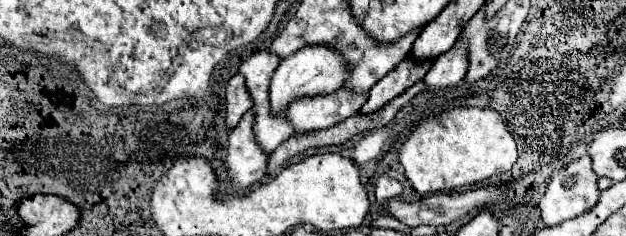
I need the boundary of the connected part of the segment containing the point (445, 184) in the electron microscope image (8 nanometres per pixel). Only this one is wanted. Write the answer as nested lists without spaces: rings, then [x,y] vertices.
[[[457,107],[415,127],[401,147],[399,161],[413,189],[419,195],[427,195],[455,191],[459,187],[481,183],[497,173],[511,171],[517,161],[517,149],[513,135],[507,131],[497,111]]]

